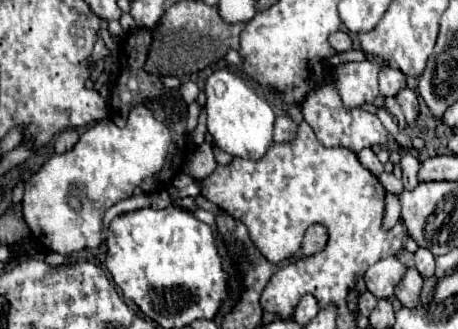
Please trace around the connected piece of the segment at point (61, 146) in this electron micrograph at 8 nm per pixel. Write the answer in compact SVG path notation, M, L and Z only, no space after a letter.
M67 129L67 131L59 133L59 137L55 139L55 153L65 153L65 151L73 149L77 139L79 139L79 133L75 129Z

